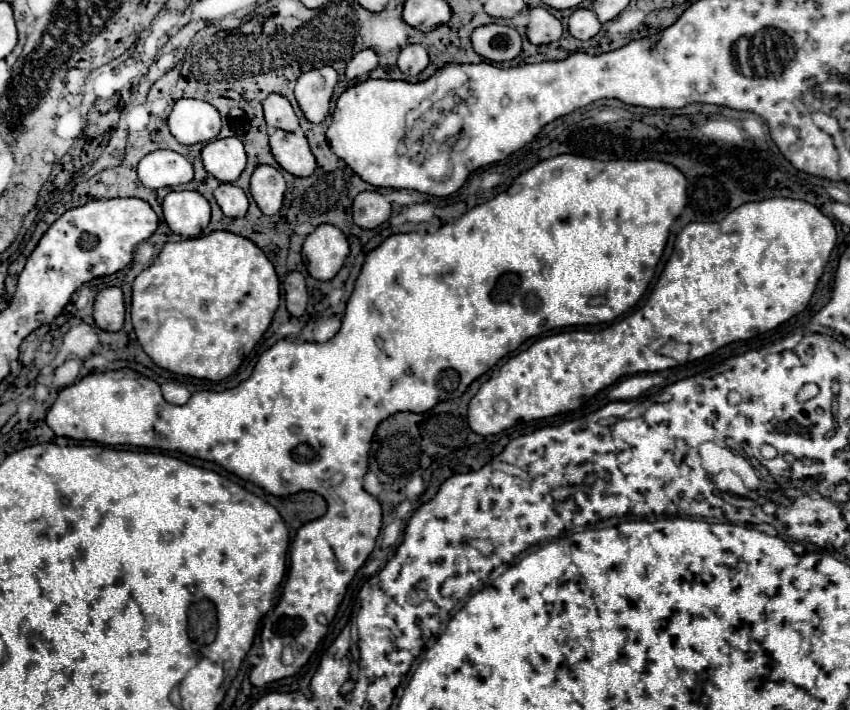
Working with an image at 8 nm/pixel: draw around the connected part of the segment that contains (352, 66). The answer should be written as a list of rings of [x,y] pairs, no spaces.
[[[365,49],[365,51],[359,51],[359,55],[355,55],[347,63],[345,75],[347,75],[347,79],[359,79],[359,77],[367,75],[369,71],[373,71],[377,65],[379,65],[377,53],[373,49]]]

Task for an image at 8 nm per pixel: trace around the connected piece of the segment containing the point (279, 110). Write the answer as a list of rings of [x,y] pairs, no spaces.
[[[277,93],[269,95],[263,101],[263,111],[265,111],[267,125],[271,125],[271,127],[277,127],[283,131],[297,131],[299,129],[297,115],[285,97],[281,97]]]

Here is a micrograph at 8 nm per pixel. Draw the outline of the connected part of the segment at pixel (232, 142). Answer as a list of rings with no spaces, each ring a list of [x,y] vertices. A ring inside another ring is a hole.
[[[237,137],[217,139],[201,151],[203,167],[221,183],[233,183],[245,169],[245,149]]]

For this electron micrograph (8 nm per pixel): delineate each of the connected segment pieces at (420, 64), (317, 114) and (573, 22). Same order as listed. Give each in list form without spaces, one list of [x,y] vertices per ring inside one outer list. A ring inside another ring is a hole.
[[[407,45],[405,49],[401,49],[401,53],[399,53],[399,69],[405,75],[415,77],[421,71],[425,71],[427,65],[429,65],[429,55],[427,55],[427,49],[423,45]]]
[[[321,67],[307,71],[297,79],[295,99],[311,123],[321,123],[329,115],[329,101],[337,85],[337,73],[333,67]]]
[[[575,9],[569,17],[569,33],[575,39],[589,41],[599,33],[599,29],[601,29],[601,23],[591,9]]]

